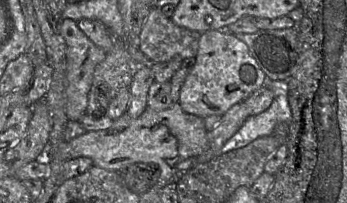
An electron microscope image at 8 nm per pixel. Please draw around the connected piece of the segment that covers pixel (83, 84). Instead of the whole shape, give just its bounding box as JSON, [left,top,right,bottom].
[59,20,107,121]

